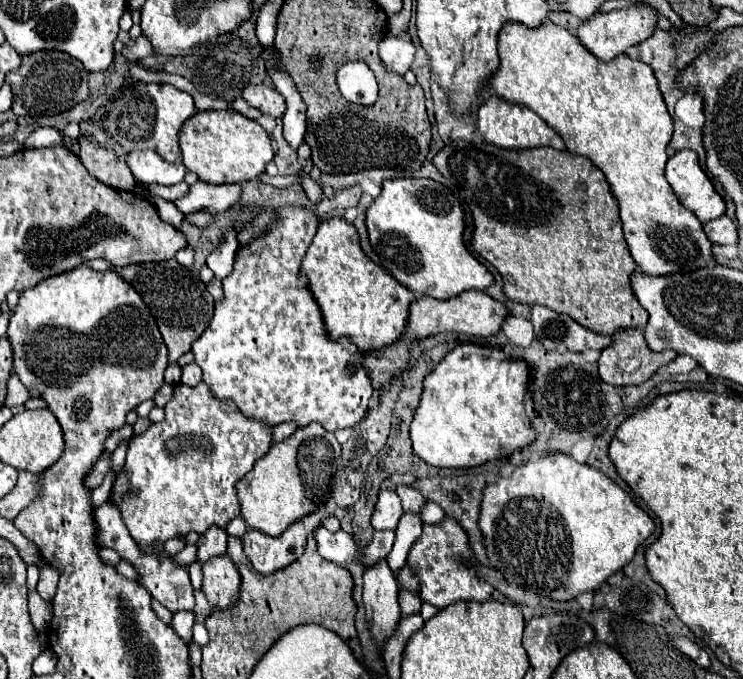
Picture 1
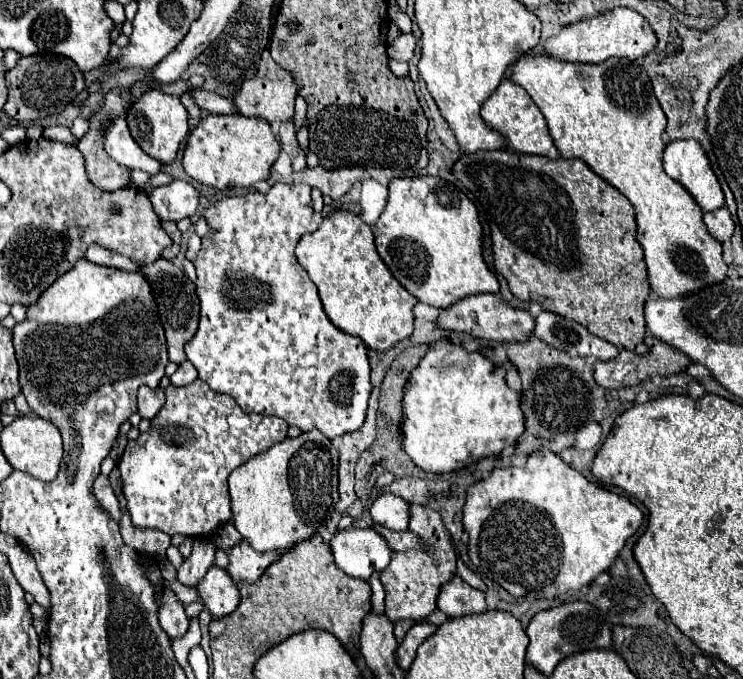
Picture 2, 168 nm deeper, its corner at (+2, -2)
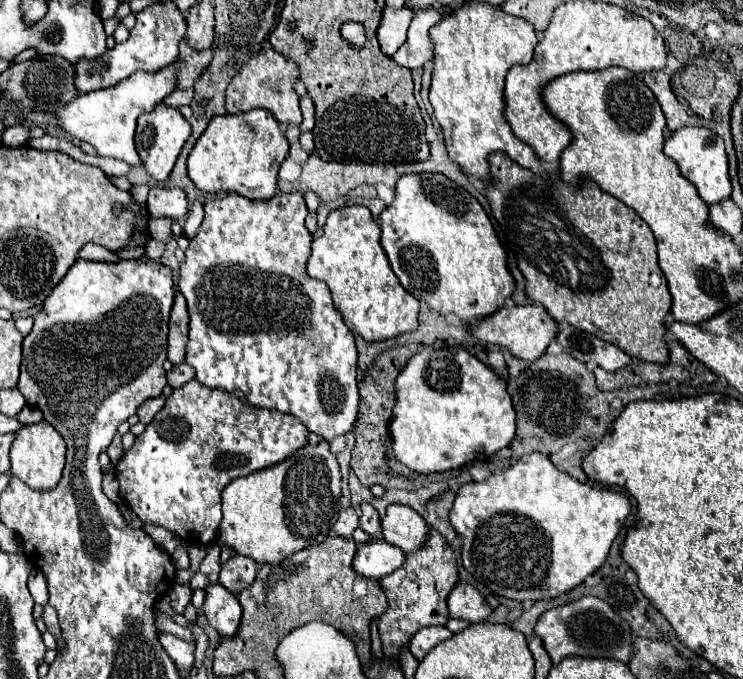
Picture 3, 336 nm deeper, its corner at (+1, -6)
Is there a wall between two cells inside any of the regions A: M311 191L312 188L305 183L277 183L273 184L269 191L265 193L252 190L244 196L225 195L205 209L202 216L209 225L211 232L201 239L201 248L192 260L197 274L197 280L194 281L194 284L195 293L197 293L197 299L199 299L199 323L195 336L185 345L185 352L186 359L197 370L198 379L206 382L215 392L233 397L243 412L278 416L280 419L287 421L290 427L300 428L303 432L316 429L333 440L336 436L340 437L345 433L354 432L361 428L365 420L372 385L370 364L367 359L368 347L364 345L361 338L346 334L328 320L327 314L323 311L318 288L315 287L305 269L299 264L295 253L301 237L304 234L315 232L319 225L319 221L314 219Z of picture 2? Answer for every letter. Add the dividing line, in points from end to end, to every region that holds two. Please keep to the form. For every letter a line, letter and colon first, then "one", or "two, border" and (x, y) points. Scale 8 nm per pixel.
A: one

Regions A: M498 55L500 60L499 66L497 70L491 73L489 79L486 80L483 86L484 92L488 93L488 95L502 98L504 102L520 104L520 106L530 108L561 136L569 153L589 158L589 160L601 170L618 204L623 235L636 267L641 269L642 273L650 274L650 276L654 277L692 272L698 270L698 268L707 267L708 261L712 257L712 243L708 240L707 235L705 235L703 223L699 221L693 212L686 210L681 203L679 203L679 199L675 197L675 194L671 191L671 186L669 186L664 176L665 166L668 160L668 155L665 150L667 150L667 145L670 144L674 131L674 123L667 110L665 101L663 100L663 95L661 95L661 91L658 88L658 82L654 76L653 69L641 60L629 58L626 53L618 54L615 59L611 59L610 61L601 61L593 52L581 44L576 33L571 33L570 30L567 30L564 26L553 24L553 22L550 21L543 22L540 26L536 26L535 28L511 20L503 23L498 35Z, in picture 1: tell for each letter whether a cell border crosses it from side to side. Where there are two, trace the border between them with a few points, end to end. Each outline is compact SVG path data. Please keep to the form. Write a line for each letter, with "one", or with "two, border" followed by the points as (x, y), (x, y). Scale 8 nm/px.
A: one

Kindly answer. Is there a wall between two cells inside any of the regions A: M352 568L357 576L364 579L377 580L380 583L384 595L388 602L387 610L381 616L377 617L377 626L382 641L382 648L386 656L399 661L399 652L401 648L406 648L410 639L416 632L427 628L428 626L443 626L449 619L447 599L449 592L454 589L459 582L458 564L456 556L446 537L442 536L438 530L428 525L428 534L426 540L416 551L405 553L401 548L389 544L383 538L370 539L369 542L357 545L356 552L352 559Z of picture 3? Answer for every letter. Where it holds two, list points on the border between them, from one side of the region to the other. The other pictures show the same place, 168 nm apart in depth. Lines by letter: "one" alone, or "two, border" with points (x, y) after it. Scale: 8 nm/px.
A: two, border (405, 553), (400, 565), (379, 580)

